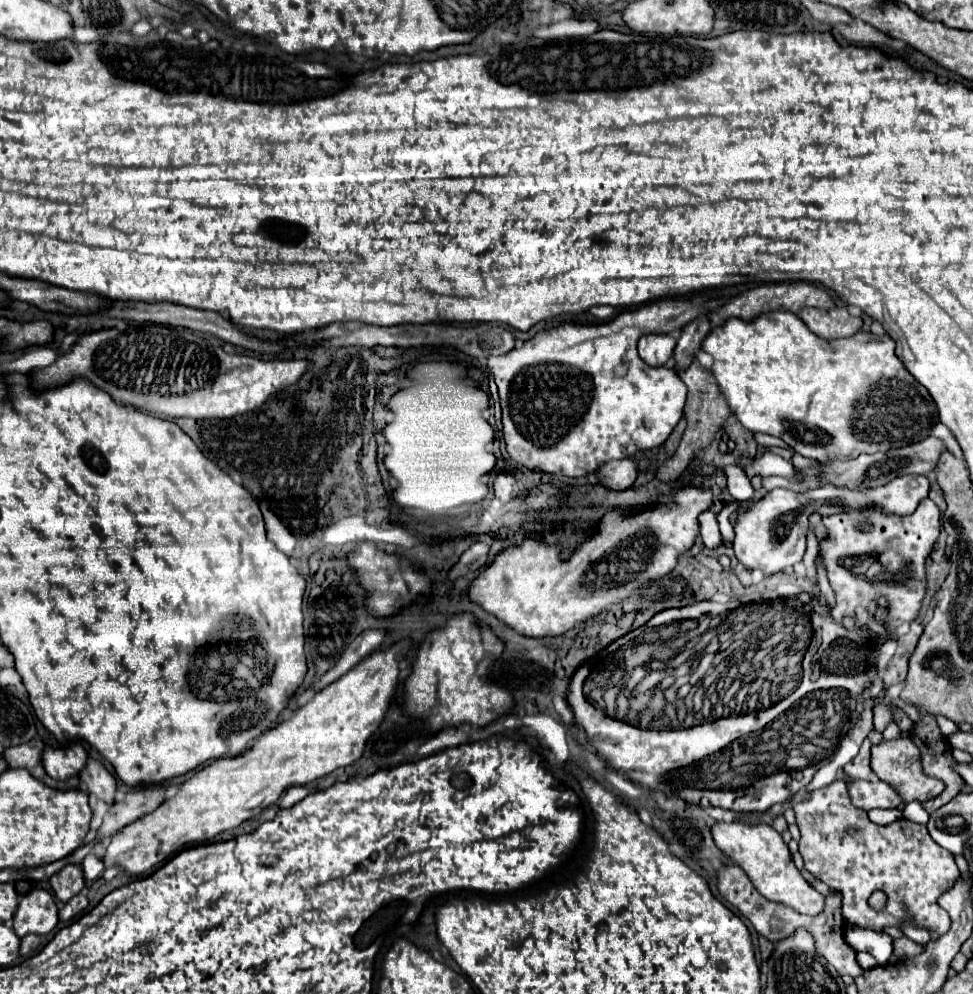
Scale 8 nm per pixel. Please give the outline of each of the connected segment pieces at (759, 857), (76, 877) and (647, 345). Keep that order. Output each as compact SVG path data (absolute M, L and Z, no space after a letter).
M716 822L712 826L712 836L716 846L730 858L736 860L740 868L746 870L748 878L756 886L756 890L772 900L772 902L784 902L786 906L798 910L800 914L820 914L824 908L824 896L818 894L800 874L800 870L794 866L792 854L788 850L788 844L782 840L782 836L768 824L748 824L748 822Z
M68 864L60 872L56 872L50 878L50 886L54 894L62 900L68 902L72 896L76 896L84 888L84 874L80 864Z
M644 334L638 340L638 354L648 366L664 366L672 358L676 338L670 334Z

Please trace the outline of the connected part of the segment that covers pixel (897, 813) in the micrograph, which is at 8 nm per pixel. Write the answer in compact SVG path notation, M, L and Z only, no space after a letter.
M896 808L894 810L870 810L868 816L870 816L870 820L874 824L886 826L886 824L892 824L892 822L900 820L902 818L902 810L896 810Z

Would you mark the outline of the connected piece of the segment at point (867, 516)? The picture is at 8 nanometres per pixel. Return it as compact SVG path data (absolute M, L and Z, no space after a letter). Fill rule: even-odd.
M924 498L916 512L910 516L896 516L896 514L884 514L878 506L868 506L868 510L850 510L840 512L834 516L822 516L822 522L826 526L826 538L820 542L820 560L826 566L828 582L836 594L836 604L840 606L842 614L846 618L852 618L860 622L860 618L868 618L874 614L880 598L886 606L884 616L884 630L886 638L896 640L896 628L902 622L912 622L920 614L922 600L926 596L928 580L926 580L926 558L932 552L932 546L936 542L941 528L940 510L930 500ZM864 556L874 556L882 568L884 568L884 580L874 582L866 580L864 570L862 574L856 574L854 566L846 566L850 560L858 560Z

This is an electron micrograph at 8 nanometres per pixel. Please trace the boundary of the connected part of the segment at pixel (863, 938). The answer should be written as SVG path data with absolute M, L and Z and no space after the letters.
M848 926L844 938L846 938L848 946L852 946L856 952L872 954L878 960L878 964L886 964L892 956L892 938L884 932Z

